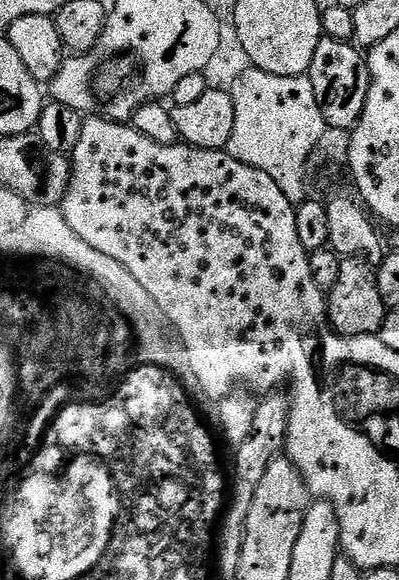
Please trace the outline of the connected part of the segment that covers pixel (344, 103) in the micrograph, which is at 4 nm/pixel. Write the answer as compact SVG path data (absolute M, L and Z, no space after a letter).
M322 37L319 49L315 49L315 57L311 57L307 77L311 81L311 89L315 89L315 101L319 101L326 128L348 132L356 127L361 120L369 88L366 56L352 42Z

